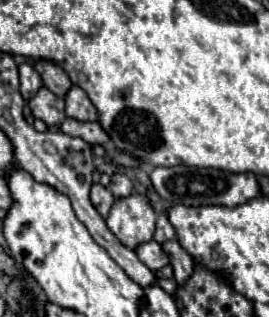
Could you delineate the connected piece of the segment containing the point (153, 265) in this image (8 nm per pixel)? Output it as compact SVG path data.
M148 241L148 243L140 245L140 247L136 249L136 255L138 255L138 259L140 259L150 271L158 271L158 269L162 269L162 267L166 267L166 265L170 263L168 255L164 255L162 245L156 243L156 241Z

